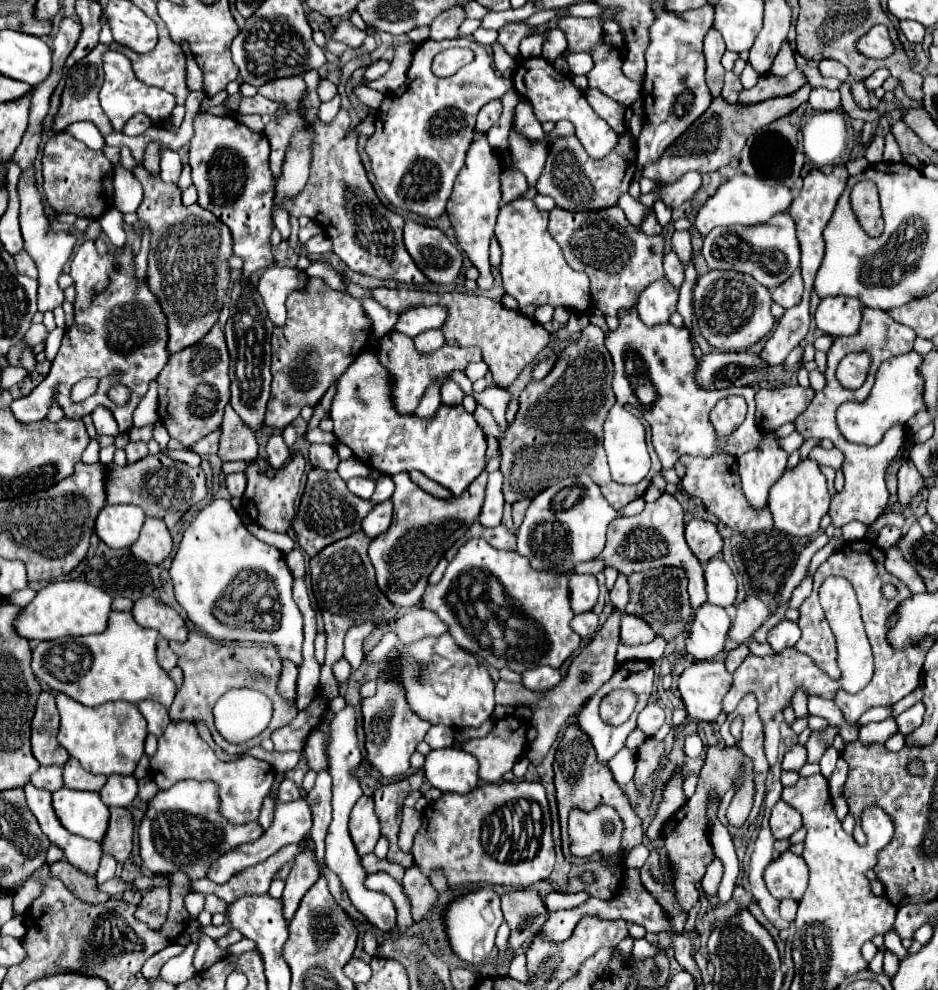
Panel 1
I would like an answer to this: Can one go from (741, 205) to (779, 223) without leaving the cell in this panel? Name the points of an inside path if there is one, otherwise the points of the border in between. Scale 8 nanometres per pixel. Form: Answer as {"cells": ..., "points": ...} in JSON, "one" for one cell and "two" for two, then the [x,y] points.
{"cells":"two","points":[[705,237],[712,231],[712,228],[763,224],[765,221],[770,220],[774,214],[788,211]]}

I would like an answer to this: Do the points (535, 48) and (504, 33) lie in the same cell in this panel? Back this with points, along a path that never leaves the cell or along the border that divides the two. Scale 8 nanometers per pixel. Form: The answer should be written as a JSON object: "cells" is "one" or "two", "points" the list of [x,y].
{"cells":"two","points":[[520,60],[520,42],[526,36],[531,35],[533,32]]}

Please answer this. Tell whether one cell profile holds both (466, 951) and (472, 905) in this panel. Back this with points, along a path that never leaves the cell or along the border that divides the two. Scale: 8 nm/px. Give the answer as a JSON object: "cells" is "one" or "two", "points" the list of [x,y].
{"cells":"one","points":[[469,928]]}

